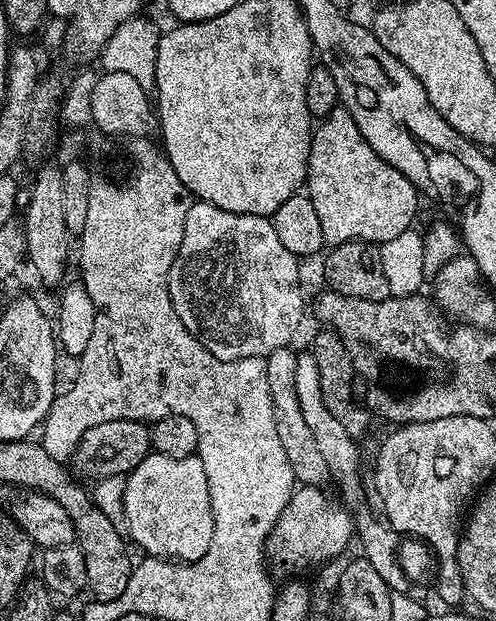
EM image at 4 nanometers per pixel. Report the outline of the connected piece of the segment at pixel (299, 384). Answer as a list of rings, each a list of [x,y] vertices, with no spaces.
[[[312,352],[298,353],[295,364],[295,392],[299,395],[299,408],[303,411],[303,420],[306,421],[308,430],[313,433],[319,452],[323,452],[323,460],[327,460],[330,475],[341,481],[341,490],[346,498],[344,501],[359,505],[365,490],[361,487],[360,476],[357,475],[358,443],[347,432],[347,428],[343,428],[343,424],[339,424],[339,420],[331,416],[331,411],[323,400],[323,388],[319,388],[319,368],[315,365],[315,356]]]

